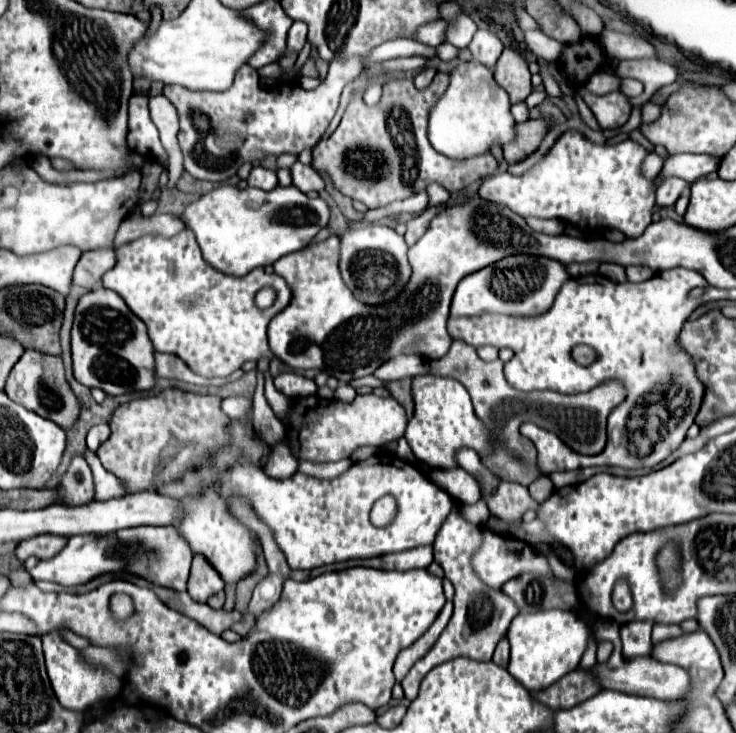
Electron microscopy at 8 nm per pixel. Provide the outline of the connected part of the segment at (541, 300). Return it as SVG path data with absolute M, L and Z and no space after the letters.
M510 256L464 278L454 292L450 316L478 316L484 312L510 316L540 314L552 306L556 292L568 278L570 276L564 270L564 264L556 260L536 256Z

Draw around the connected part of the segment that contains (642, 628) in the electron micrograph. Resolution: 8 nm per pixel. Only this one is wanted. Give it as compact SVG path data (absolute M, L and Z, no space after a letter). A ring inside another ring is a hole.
M628 622L620 628L620 638L622 638L622 654L626 658L636 658L636 656L652 656L652 622Z

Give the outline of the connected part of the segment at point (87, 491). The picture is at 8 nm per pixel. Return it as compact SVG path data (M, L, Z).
M76 456L70 464L70 470L64 474L60 492L68 506L80 506L94 500L94 478L88 462L82 456Z

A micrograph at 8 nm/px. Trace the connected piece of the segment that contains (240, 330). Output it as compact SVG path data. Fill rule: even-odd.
M182 230L180 234L176 234L172 238L142 236L134 242L128 242L128 244L116 248L116 256L118 256L118 262L112 270L108 270L102 276L102 284L104 284L104 288L110 288L116 294L120 294L122 300L128 304L128 308L140 320L144 320L144 324L148 326L148 336L150 336L156 352L168 352L168 354L180 356L184 362L188 362L188 366L196 374L206 376L206 378L230 376L234 370L242 368L242 364L248 360L274 358L274 354L268 346L266 328L268 328L270 320L278 312L282 312L292 298L292 290L282 276L266 274L264 268L256 268L242 278L226 276L226 274L214 270L208 262L204 262L192 230ZM264 286L272 286L278 292L274 306L268 310L260 310L254 304L254 294Z

